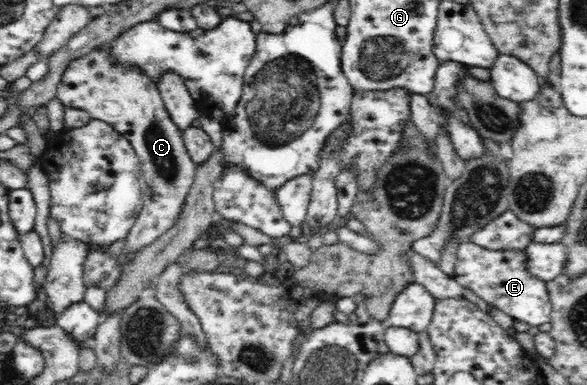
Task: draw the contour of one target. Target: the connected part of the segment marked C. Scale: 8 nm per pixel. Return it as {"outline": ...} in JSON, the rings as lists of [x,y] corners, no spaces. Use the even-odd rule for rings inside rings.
{"outline":[[[109,43],[103,47],[97,46],[83,57],[71,61],[62,75],[60,84],[57,85],[56,98],[65,108],[83,109],[90,114],[92,119],[109,123],[109,126],[131,143],[137,153],[149,192],[145,194],[143,209],[139,212],[133,228],[127,235],[125,251],[140,251],[141,247],[147,247],[149,243],[153,244],[153,241],[174,227],[194,182],[198,167],[197,163],[193,162],[192,155],[188,153],[188,147],[185,146],[184,131],[181,131],[180,127],[169,117],[168,111],[165,110],[159,83],[155,82],[151,74],[147,74],[145,70],[132,65],[114,63],[114,59],[108,53],[109,48]]]}

